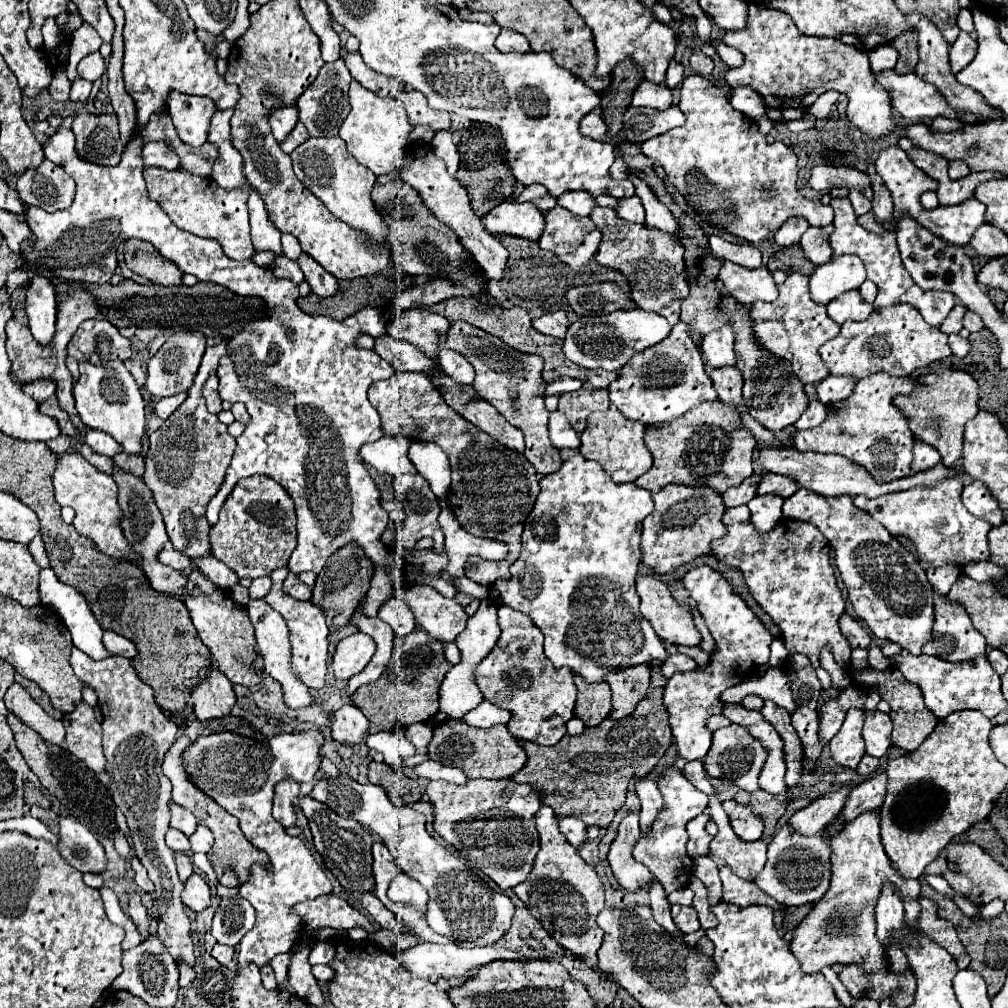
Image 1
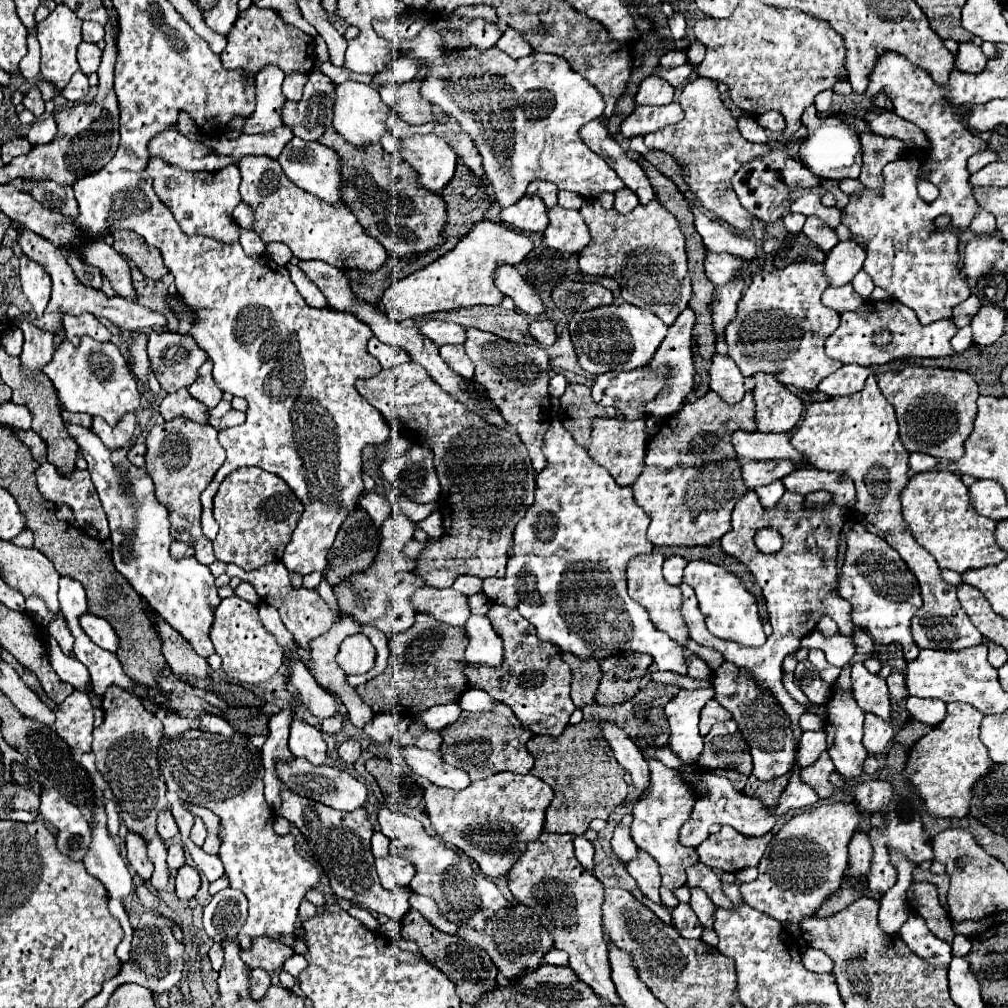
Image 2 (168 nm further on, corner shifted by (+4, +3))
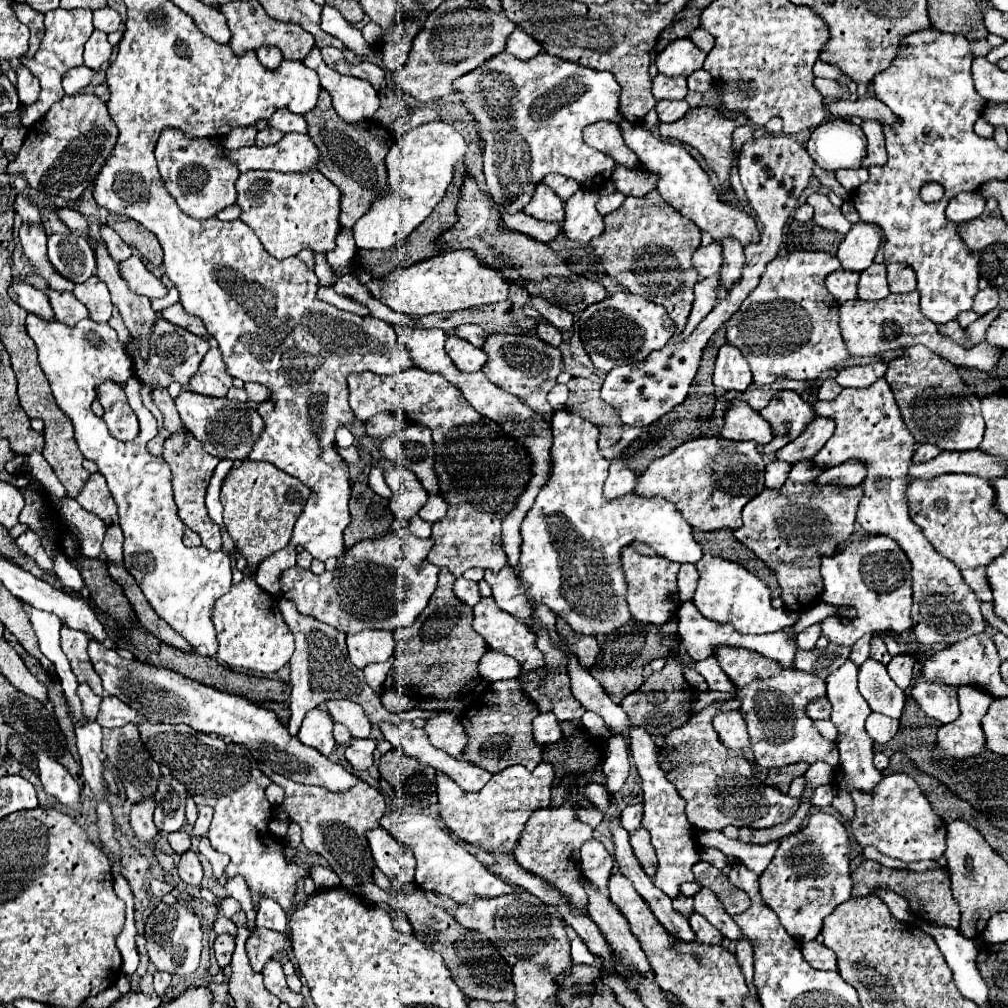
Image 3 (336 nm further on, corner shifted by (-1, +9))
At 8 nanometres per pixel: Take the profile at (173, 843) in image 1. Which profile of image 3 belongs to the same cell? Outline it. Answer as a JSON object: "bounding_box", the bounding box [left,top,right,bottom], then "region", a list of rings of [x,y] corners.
{"bounding_box":[154,767,188,833],"region":[[[160,767],[160,781],[158,781],[158,789],[154,793],[154,801],[156,801],[156,811],[154,811],[154,823],[160,831],[164,833],[172,833],[172,831],[180,831],[186,823],[184,817],[184,807],[186,807],[186,799],[188,799],[188,791],[182,783],[178,783],[178,779],[174,779],[170,775],[168,767]]]}

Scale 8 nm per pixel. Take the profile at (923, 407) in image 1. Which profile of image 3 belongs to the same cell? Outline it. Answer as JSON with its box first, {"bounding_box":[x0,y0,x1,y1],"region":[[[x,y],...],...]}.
{"bounding_box":[886,345,984,451],"region":[[[914,345],[902,357],[890,361],[886,381],[902,411],[908,431],[918,443],[932,443],[948,451],[978,449],[984,437],[984,419],[980,415],[980,399],[968,393],[956,365],[932,353],[924,345]]]}

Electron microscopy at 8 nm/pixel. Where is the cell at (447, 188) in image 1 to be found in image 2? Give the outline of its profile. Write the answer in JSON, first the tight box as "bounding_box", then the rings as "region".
{"bounding_box":[493,263,545,317],"region":[[[507,263],[497,265],[493,273],[493,281],[497,289],[503,295],[509,295],[521,311],[529,315],[537,315],[537,317],[545,311],[539,295],[533,291],[533,287],[527,281],[523,281],[523,277],[517,273],[513,265],[507,265]]]}

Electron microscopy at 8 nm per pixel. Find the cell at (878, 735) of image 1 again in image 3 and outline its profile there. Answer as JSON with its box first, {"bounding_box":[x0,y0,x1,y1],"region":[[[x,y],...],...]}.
{"bounding_box":[866,713,900,743],"region":[[[870,713],[866,719],[866,731],[876,743],[888,743],[896,735],[898,727],[900,723],[896,719],[890,719],[882,713]]]}

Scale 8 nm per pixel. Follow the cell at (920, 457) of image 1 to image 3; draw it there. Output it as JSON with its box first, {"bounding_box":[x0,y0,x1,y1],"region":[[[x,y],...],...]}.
{"bounding_box":[914,445,940,463],"region":[[[920,445],[914,453],[914,463],[926,463],[930,459],[934,459],[940,453],[940,449],[936,449],[936,445]]]}

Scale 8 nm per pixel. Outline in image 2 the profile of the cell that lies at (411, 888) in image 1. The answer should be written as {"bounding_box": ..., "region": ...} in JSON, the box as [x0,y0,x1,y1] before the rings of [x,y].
{"bounding_box":[377,855,415,891],"region":[[[389,855],[387,859],[377,859],[377,875],[381,879],[381,885],[389,891],[399,887],[409,887],[415,869],[405,859],[399,859],[399,855]]]}

